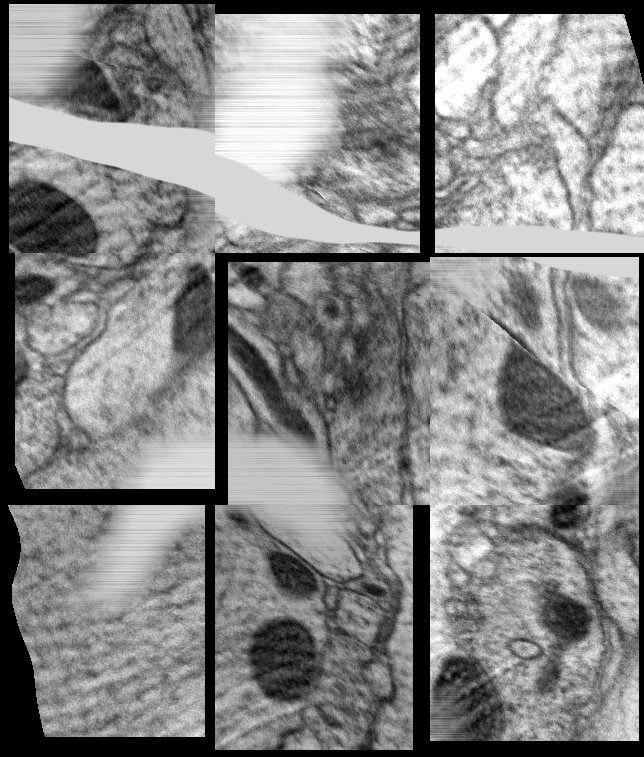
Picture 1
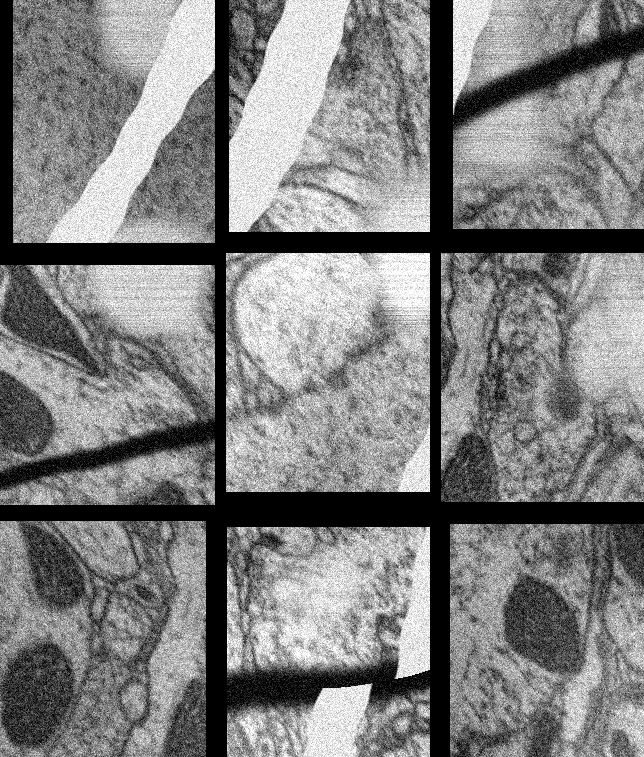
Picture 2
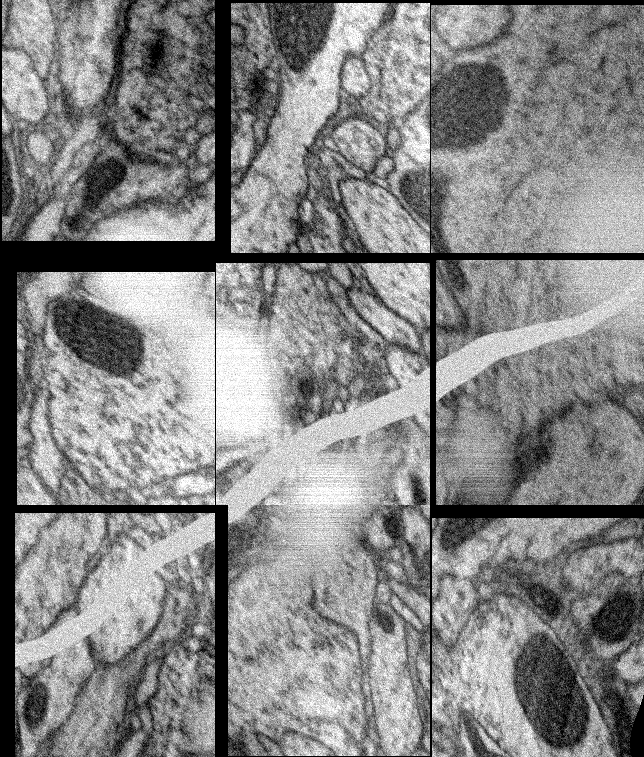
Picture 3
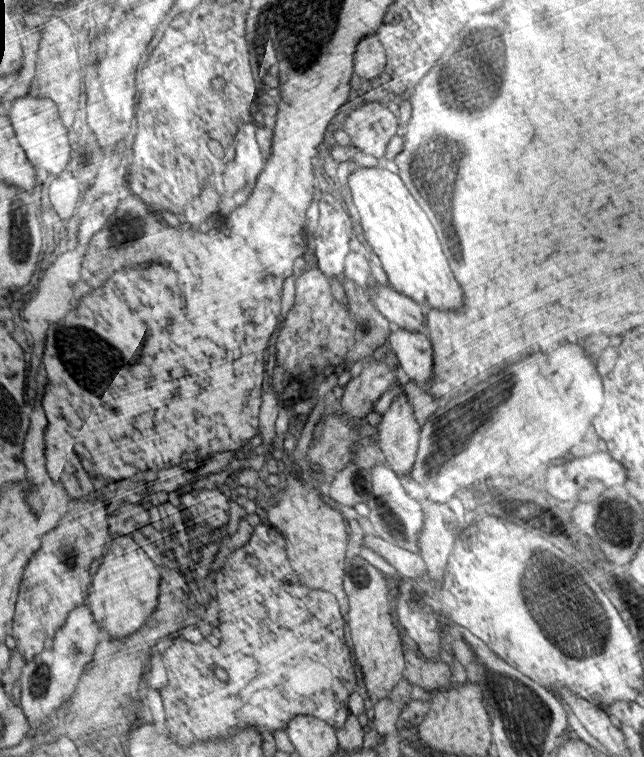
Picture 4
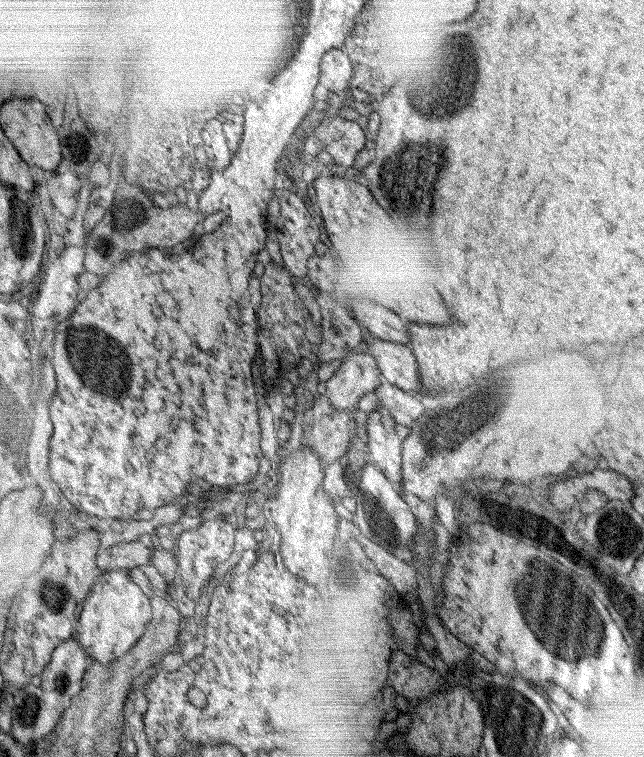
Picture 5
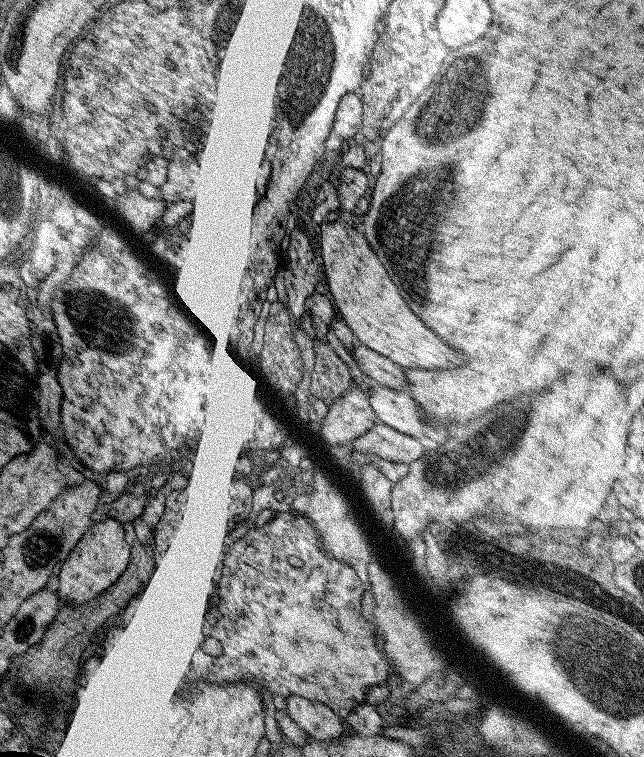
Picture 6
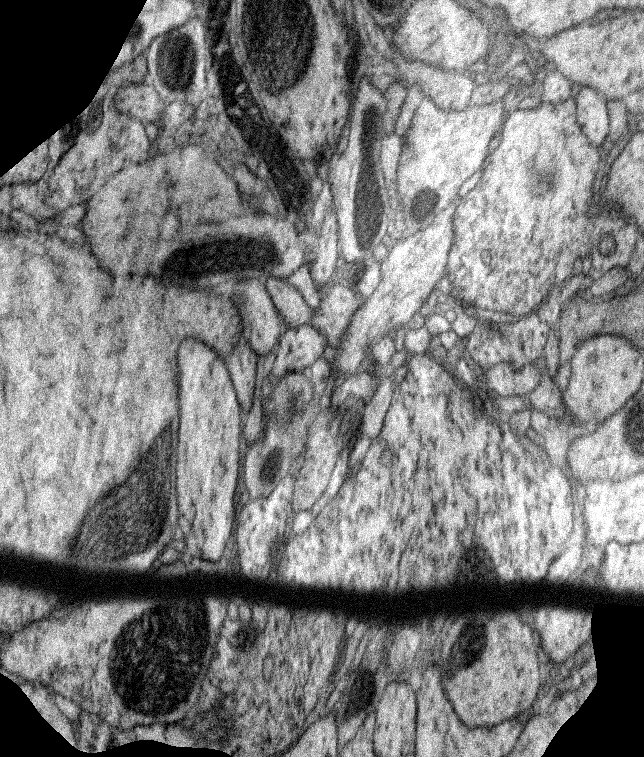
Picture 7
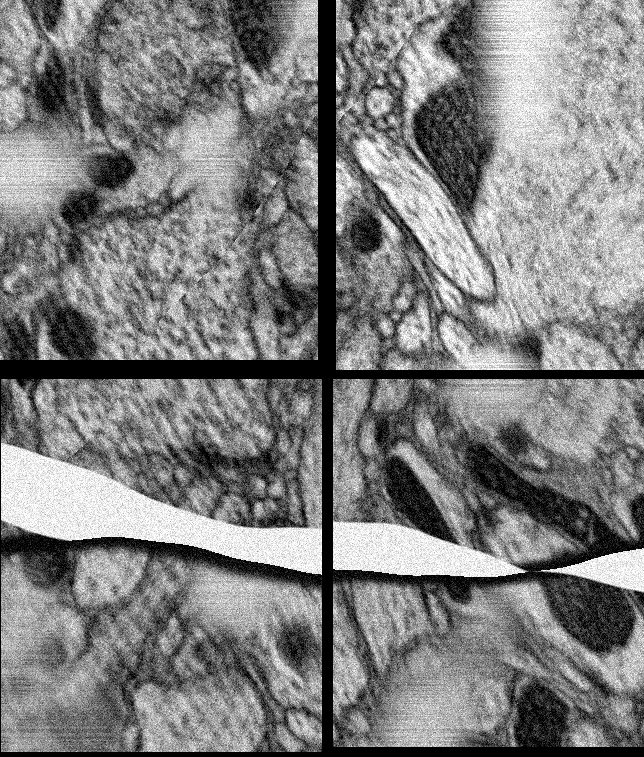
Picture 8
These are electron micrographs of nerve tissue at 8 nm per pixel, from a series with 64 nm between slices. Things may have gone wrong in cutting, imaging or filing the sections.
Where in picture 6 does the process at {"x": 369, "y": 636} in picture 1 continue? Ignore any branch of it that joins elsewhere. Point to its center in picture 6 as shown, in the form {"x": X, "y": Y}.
{"x": 351, "y": 185}

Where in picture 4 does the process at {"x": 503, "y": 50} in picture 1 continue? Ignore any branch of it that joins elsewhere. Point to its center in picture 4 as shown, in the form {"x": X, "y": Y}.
{"x": 60, "y": 578}

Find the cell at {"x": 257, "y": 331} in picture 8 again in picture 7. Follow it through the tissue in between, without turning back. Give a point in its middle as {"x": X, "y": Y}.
{"x": 375, "y": 411}

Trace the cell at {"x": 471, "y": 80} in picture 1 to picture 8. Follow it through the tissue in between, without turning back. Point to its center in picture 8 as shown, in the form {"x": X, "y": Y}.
{"x": 112, "y": 564}

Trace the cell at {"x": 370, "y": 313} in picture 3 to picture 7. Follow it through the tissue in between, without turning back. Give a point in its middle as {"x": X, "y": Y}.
{"x": 242, "y": 362}

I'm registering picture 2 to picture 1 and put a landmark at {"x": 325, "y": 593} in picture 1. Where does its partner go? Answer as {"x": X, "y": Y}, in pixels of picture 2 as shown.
{"x": 90, "y": 597}

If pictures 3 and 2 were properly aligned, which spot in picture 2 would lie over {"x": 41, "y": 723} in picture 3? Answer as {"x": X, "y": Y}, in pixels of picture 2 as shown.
{"x": 604, "y": 20}

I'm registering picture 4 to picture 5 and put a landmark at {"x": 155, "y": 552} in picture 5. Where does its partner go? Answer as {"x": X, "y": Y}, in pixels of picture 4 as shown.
{"x": 155, "y": 512}

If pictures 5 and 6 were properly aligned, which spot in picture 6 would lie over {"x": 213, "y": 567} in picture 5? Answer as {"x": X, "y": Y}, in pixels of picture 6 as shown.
{"x": 231, "y": 527}

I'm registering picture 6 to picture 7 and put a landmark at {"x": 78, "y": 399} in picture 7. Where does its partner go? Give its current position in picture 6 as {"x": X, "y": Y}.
{"x": 545, "y": 238}

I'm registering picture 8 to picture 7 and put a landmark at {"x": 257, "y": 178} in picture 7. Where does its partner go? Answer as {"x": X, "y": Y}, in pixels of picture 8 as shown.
{"x": 527, "y": 466}

